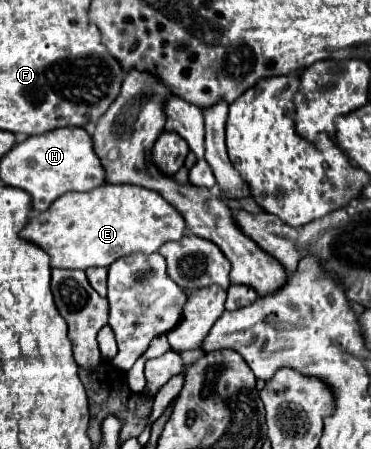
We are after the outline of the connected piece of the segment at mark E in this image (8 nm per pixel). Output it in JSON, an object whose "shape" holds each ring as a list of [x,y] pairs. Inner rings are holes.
{"shape":[[[104,184],[88,192],[68,192],[62,194],[46,212],[32,212],[28,224],[22,228],[22,240],[36,244],[50,256],[52,268],[64,270],[88,270],[92,266],[110,266],[114,260],[128,256],[132,252],[156,252],[162,244],[170,240],[180,240],[184,236],[186,222],[180,212],[168,204],[158,192],[130,186],[130,184]]]}

